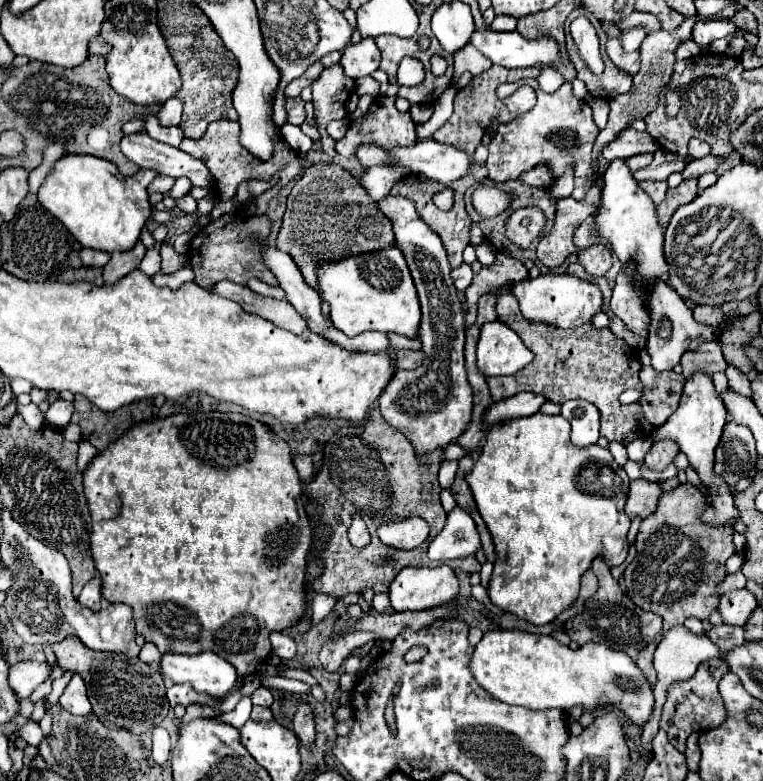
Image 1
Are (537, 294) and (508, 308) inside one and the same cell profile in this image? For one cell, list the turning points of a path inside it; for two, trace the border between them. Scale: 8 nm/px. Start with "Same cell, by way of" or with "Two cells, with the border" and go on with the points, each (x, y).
Two cells, with the border (509, 289), (519, 302), (521, 315), (529, 323), (549, 324), (559, 329), (576, 329), (589, 323)

